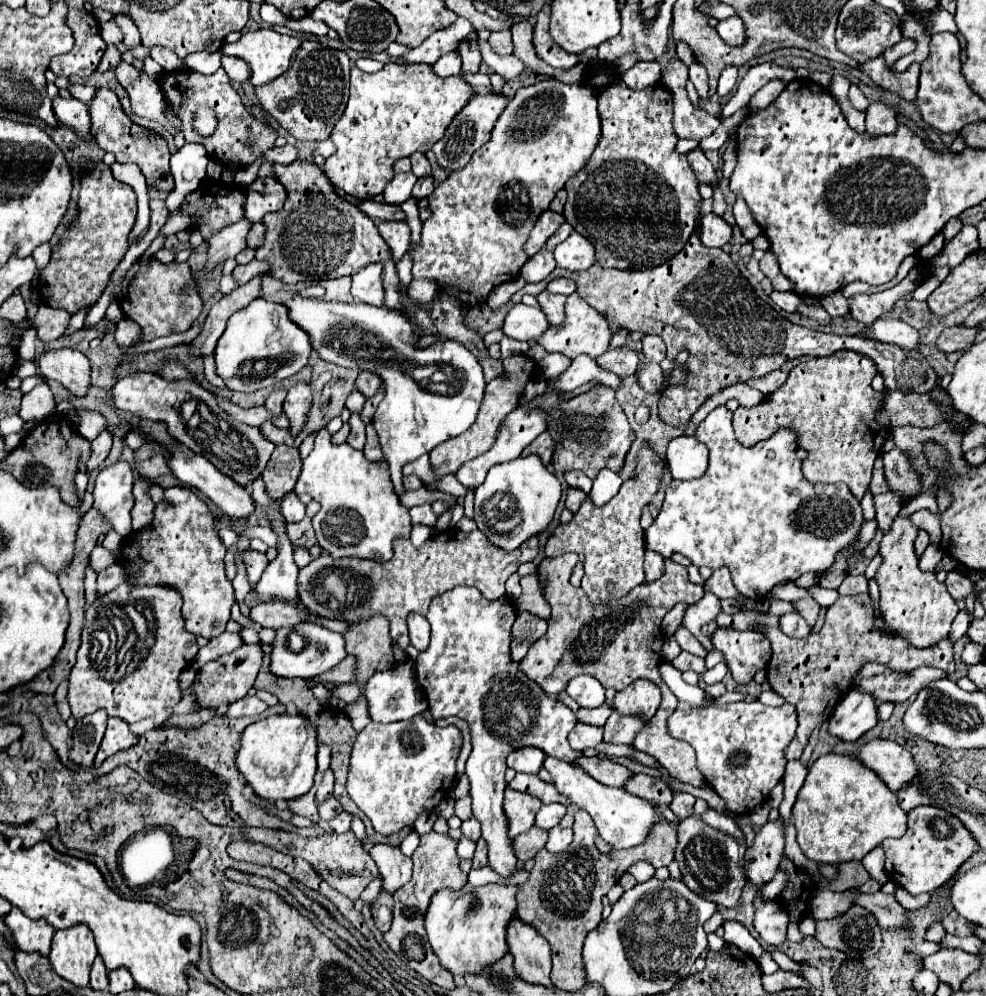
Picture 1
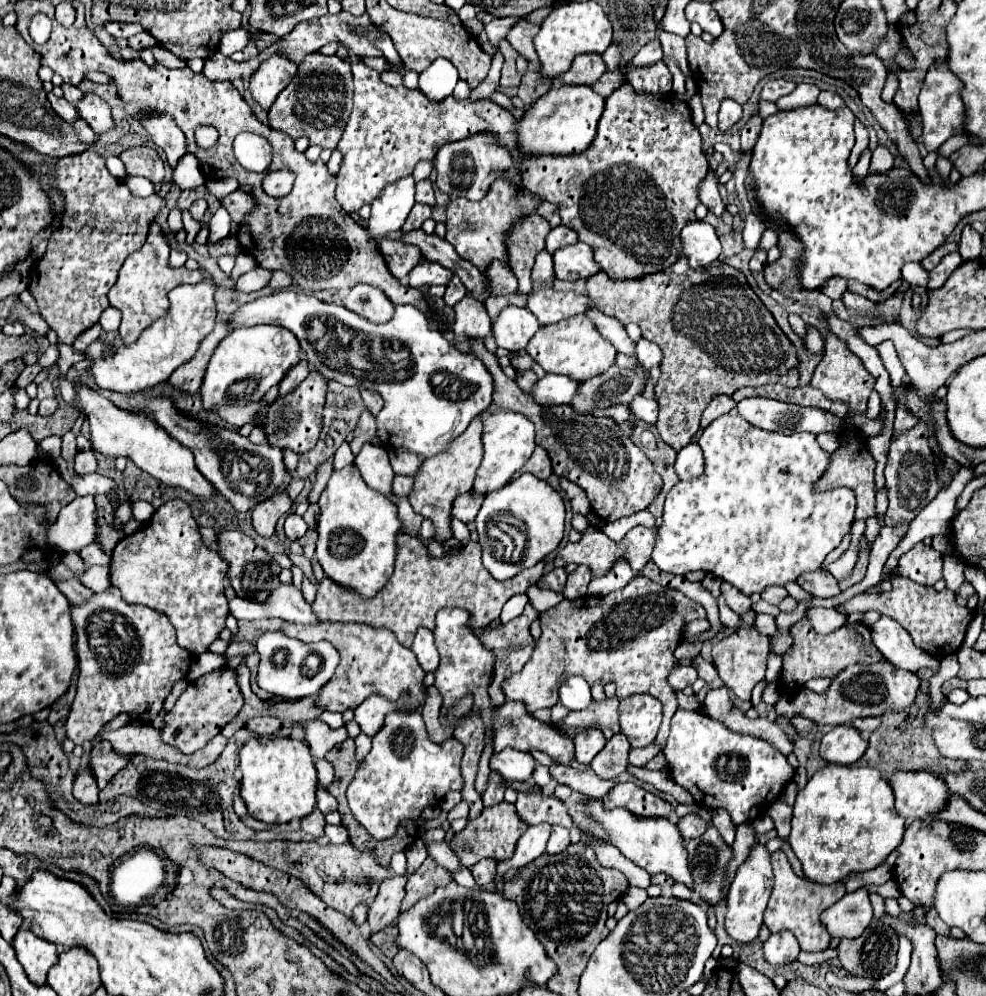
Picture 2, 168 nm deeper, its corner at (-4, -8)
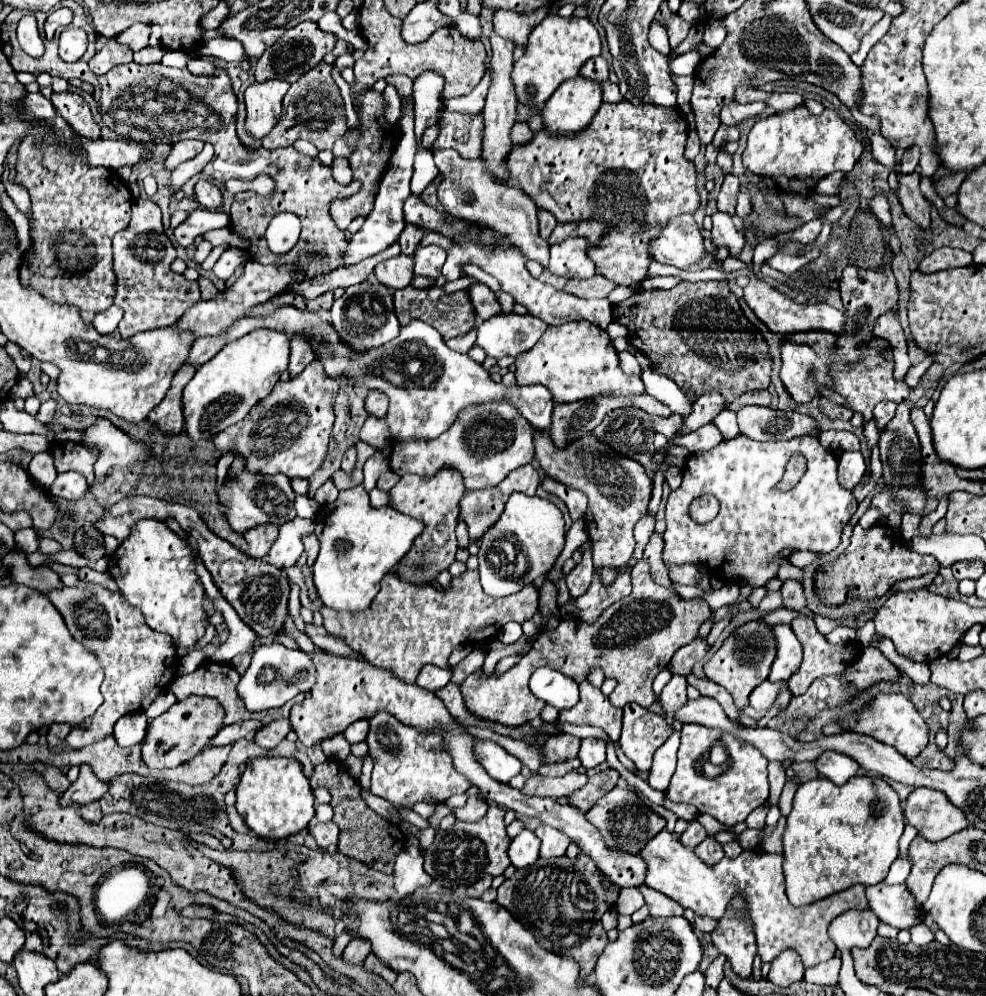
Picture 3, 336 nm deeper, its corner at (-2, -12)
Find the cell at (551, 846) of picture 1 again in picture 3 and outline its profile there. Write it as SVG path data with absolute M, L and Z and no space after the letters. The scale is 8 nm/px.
M541 823L537 829L535 829L535 835L539 837L541 841L541 857L543 859L551 859L551 857L561 857L565 855L571 839L567 835L563 835L559 829L555 827L549 827L545 823Z

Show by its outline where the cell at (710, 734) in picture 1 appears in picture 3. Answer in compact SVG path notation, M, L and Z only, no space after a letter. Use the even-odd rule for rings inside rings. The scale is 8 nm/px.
M683 725L681 731L681 745L677 751L677 769L671 777L671 783L665 791L667 799L673 803L689 803L699 809L699 813L707 813L715 817L719 823L733 827L747 819L747 815L763 805L769 797L769 781L767 781L767 759L759 749L753 745L733 737L731 733L709 729L703 725ZM715 743L721 743L725 747L725 753L729 757L729 769L719 773L717 777L709 779L703 773L695 771L695 763L701 761Z

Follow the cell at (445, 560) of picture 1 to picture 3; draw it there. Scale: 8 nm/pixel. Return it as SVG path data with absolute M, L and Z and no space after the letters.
M465 571L461 577L453 579L447 591L431 585L415 587L391 573L383 577L381 591L373 599L369 613L339 613L321 607L321 615L331 635L345 639L349 647L361 651L373 665L399 673L403 683L415 683L425 663L447 667L447 659L457 645L465 641L489 643L503 623L525 623L537 613L537 607L539 593L533 585L525 585L519 593L497 599L483 593L477 571Z

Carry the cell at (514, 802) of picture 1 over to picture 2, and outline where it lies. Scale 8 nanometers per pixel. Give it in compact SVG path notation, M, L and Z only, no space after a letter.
M501 801L499 805L485 807L483 813L475 821L469 821L467 827L451 839L449 845L457 851L463 867L473 867L477 861L481 861L485 857L491 857L495 861L511 859L513 851L515 851L515 845L517 845L519 837L527 831L527 827L529 825L519 817L519 813L515 809L515 803Z

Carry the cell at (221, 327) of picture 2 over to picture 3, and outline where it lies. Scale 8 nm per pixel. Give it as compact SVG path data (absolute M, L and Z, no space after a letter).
M181 367L171 381L171 387L165 399L147 415L147 421L155 423L163 435L177 435L183 431L183 413L181 413L181 393L189 379L195 375L195 367Z

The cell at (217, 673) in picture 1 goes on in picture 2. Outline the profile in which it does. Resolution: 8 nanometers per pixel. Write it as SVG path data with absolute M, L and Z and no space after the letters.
M223 665L189 683L175 707L165 715L163 741L179 747L183 753L193 753L211 741L233 717L237 717L243 703L245 699L237 683L237 671L233 671L229 665Z

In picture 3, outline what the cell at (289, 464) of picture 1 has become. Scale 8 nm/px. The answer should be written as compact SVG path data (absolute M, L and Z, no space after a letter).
M261 525L261 527L255 527L255 529L247 531L243 537L247 541L247 551L245 551L247 557L263 559L277 539L277 527Z

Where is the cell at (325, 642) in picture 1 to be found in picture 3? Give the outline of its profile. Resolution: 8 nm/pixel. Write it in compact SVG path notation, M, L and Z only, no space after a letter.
M269 643L269 645L261 645L253 653L251 665L241 675L237 691L239 691L239 697L243 697L243 705L247 707L247 711L255 713L255 711L283 707L295 695L311 691L313 683L315 683L315 671L313 673L303 671L303 651L287 649L281 643Z

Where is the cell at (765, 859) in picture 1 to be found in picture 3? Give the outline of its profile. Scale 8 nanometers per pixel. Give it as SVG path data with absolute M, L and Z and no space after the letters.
M733 899L733 909L717 923L717 927L711 931L711 941L717 947L721 955L727 957L733 971L749 979L753 969L753 959L757 955L755 935L751 927L743 921L745 915L745 903L743 899Z

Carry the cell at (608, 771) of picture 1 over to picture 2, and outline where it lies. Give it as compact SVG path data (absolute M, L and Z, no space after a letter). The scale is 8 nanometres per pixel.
M555 763L549 767L549 771L557 783L569 785L573 791L583 793L587 797L595 797L595 799L603 799L611 791L611 787L617 785L615 779L611 781L611 779L597 777L597 773L591 767L587 767L585 771L579 771L579 769Z

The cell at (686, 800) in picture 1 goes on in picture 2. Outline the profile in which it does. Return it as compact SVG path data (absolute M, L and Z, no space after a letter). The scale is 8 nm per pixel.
M689 813L689 815L685 815L685 817L681 817L681 819L679 819L677 829L681 831L683 839L693 839L693 837L699 837L699 835L703 835L703 833L705 833L707 823L705 823L699 815Z

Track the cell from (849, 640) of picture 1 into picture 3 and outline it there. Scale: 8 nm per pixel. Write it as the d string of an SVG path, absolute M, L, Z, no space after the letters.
M795 617L795 619L791 621L791 629L793 629L793 633L797 635L799 643L803 645L803 663L801 663L799 671L793 673L791 679L787 681L791 695L801 695L801 693L805 693L807 687L809 687L815 679L823 677L823 675L833 675L833 673L839 675L839 673L843 673L845 667L857 657L857 653L859 653L859 649L861 649L857 643L853 643L853 645L843 645L843 647L833 647L833 645L829 645L827 639L815 629L813 617Z

